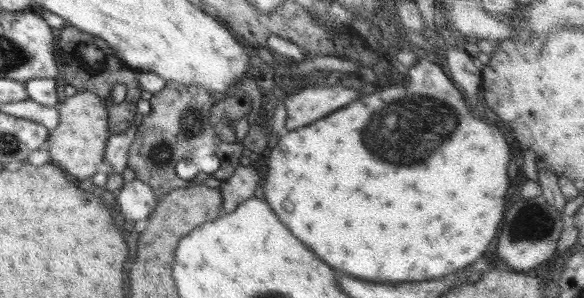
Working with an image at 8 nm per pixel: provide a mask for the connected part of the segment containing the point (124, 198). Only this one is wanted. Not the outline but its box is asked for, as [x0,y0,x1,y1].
[116,178,159,222]

